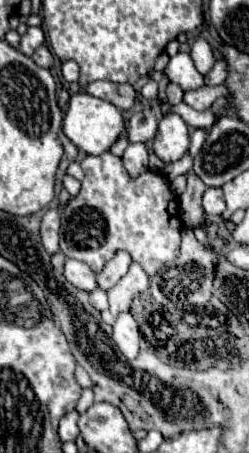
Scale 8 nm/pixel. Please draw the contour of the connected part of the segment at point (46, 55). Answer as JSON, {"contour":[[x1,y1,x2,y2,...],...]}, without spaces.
{"contour":[[41,45,35,53,33,53,33,57,31,57,39,67,51,67,53,65,53,55,51,55,51,51,45,47,45,45]]}

